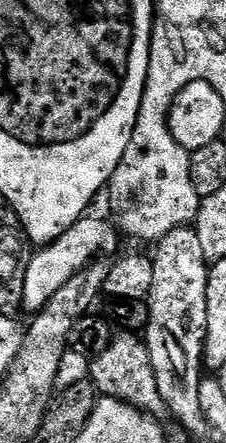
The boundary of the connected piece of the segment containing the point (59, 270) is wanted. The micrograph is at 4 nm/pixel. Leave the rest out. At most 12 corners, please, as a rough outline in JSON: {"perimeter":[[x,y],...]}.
{"perimeter":[[84,215],[40,247],[25,270],[24,313],[45,302],[120,233]]}

